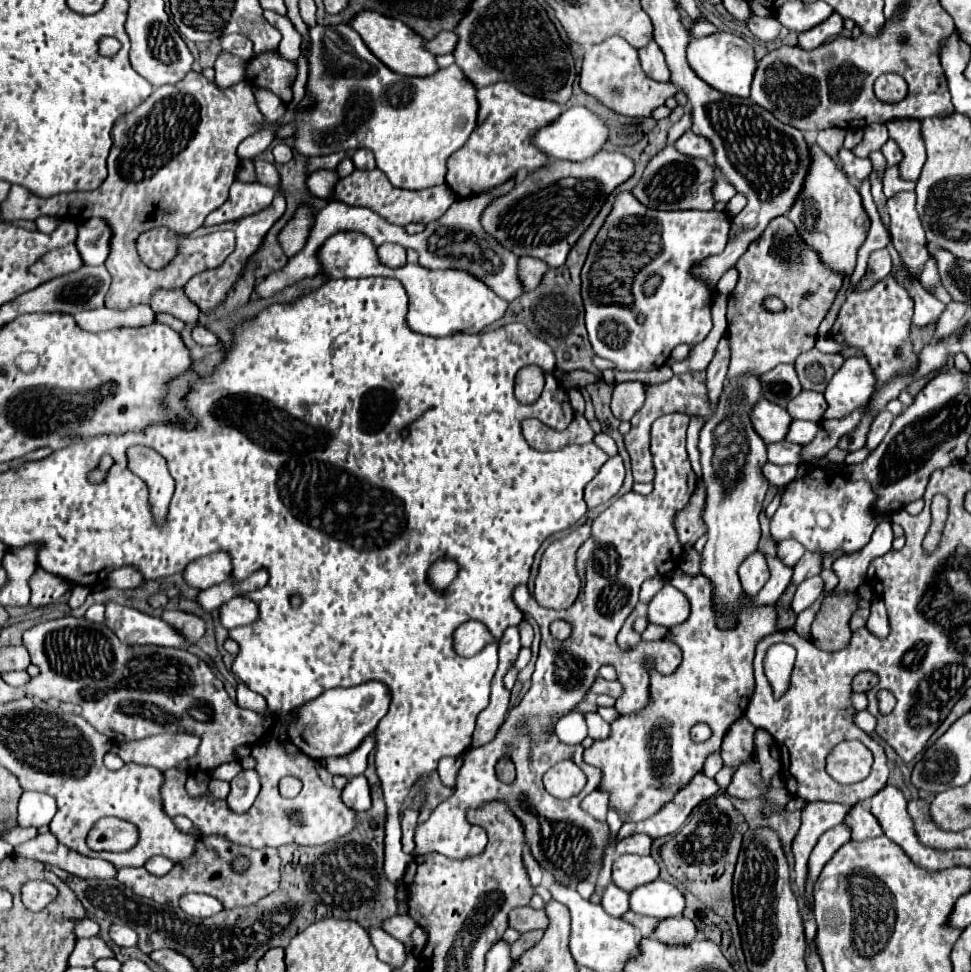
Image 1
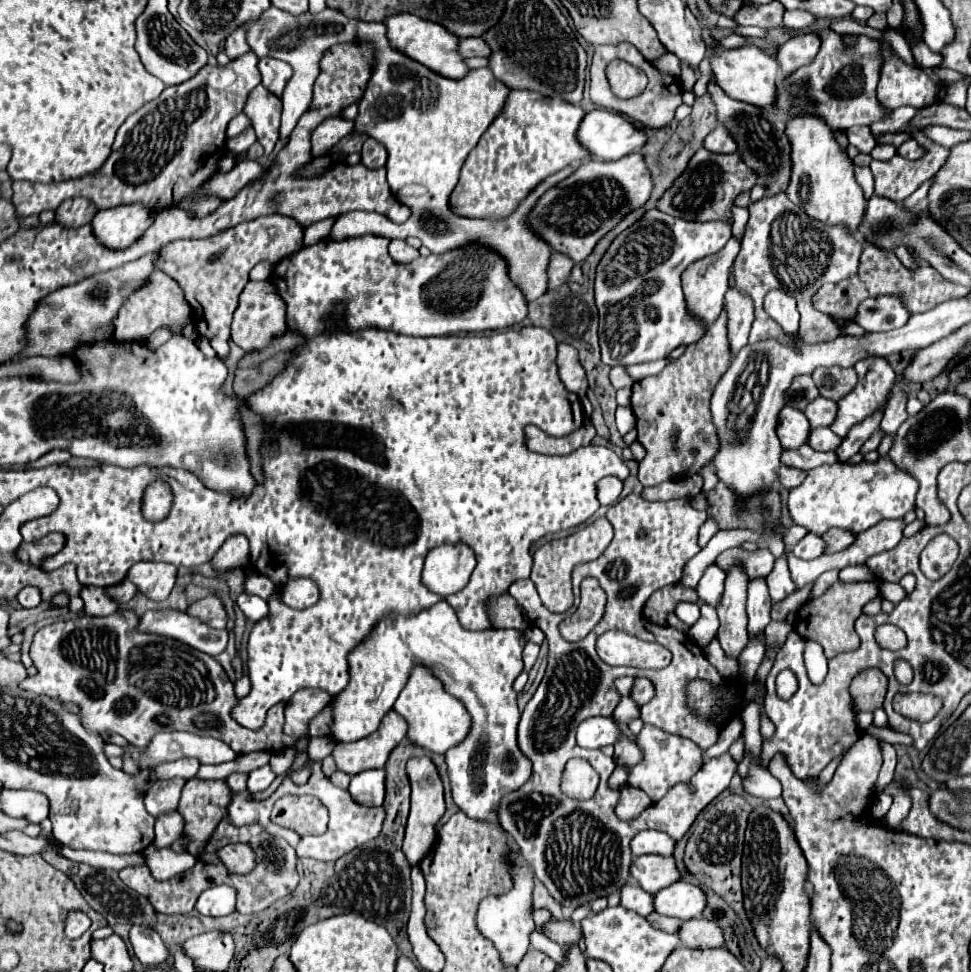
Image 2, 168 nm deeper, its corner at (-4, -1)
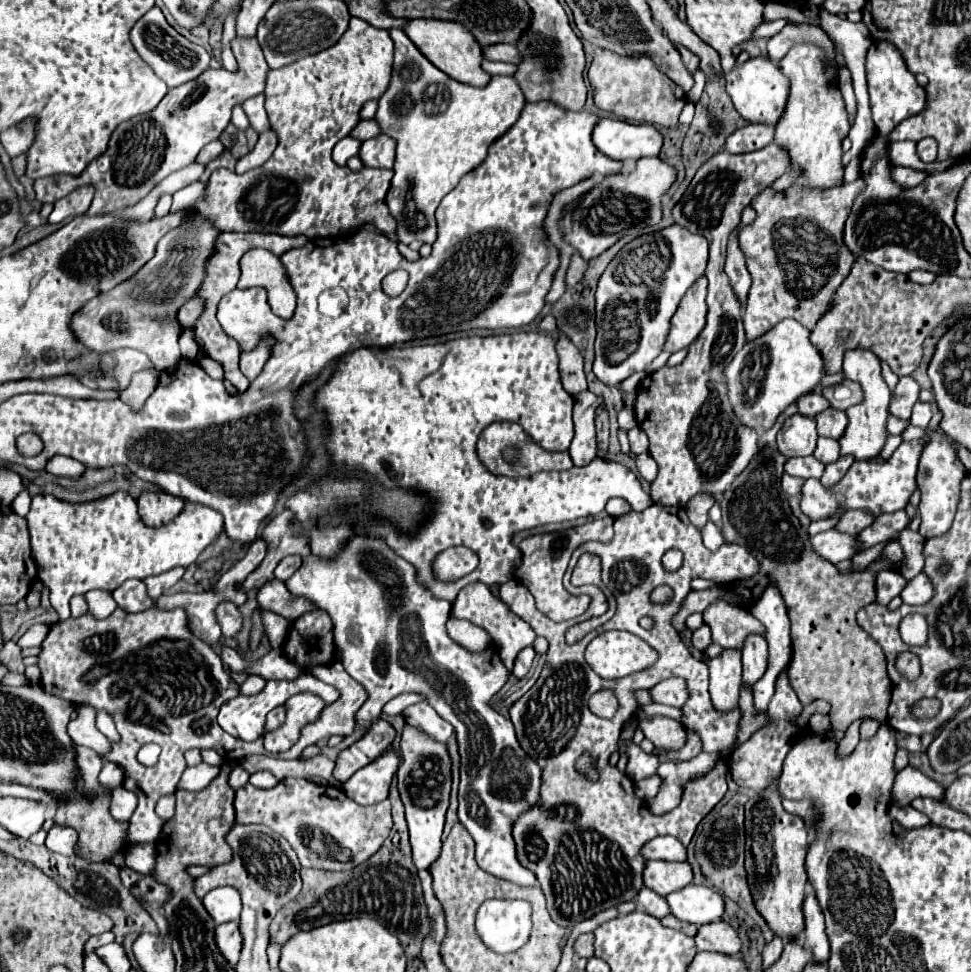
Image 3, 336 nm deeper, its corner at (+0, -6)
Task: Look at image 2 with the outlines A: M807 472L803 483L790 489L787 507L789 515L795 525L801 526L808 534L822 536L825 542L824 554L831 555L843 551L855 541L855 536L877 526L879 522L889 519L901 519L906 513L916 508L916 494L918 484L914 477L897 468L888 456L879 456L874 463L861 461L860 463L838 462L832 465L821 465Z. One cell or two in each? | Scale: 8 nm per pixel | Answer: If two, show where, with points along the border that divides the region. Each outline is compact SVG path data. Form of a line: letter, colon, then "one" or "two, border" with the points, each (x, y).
A: two, border (821, 535), (833, 527), (844, 529), (855, 535)

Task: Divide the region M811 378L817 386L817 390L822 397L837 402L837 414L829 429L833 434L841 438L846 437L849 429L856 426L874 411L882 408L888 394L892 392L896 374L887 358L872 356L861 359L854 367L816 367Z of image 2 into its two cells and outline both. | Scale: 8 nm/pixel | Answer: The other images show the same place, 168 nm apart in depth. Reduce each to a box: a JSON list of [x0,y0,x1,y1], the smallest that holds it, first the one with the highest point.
[[829,356,896,438],[811,367,857,402]]

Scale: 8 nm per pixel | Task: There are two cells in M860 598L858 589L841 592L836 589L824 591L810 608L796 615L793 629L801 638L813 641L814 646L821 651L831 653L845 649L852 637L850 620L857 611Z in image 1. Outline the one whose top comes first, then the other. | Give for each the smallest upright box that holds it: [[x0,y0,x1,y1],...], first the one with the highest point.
[[810,589,861,652],[793,595,824,639]]

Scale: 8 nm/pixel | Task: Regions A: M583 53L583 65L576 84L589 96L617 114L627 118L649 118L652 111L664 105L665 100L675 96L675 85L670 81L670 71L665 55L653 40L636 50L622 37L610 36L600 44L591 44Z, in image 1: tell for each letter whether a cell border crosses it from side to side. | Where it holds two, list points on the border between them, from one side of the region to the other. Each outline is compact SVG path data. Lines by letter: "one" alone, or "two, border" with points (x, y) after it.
A: two, border (638, 50), (637, 55), (640, 68), (652, 79), (664, 82), (669, 81)

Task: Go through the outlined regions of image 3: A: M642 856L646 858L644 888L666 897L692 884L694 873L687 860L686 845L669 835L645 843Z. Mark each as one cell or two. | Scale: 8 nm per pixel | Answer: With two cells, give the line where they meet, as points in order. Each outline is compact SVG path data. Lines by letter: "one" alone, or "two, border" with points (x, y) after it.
A: two, border (646, 861), (648, 859), (662, 859), (685, 862)

